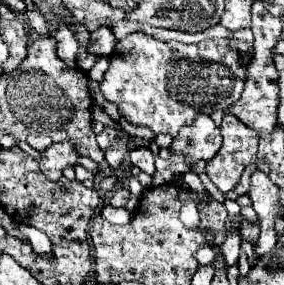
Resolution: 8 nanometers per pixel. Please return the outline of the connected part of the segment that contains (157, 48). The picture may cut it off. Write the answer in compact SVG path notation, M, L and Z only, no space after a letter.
M131 33L117 41L115 53L111 55L111 67L101 81L101 93L107 101L117 105L119 115L125 117L131 125L143 125L153 133L169 133L171 137L177 137L179 131L187 125L193 125L199 115L211 115L218 109L227 111L241 97L245 75L247 63L241 61L241 51L233 49L229 39L207 39L185 45L179 41L157 41L143 33Z

